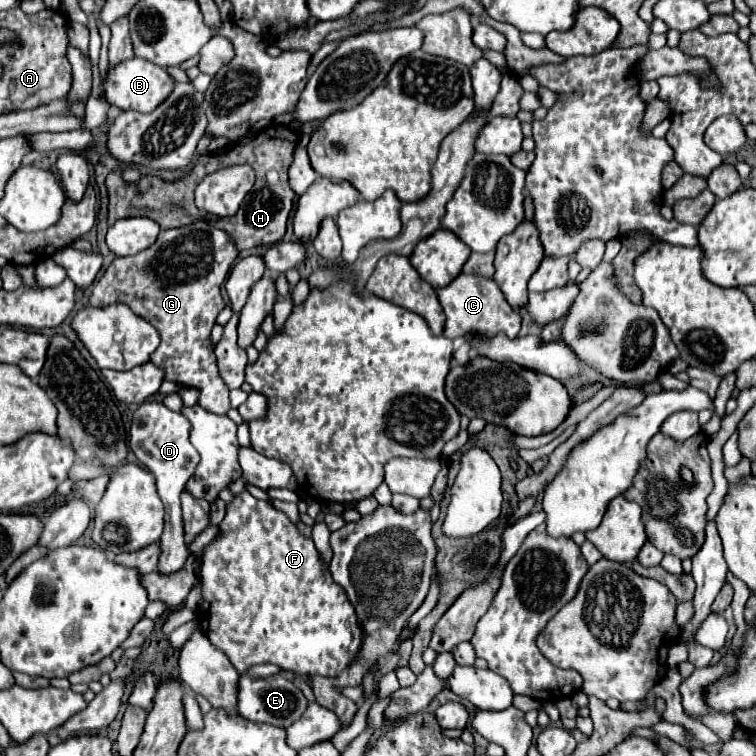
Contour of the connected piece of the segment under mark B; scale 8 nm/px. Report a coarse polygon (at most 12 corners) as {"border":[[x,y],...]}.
{"border":[[138,57],[108,71],[106,99],[152,113],[174,91],[170,73]]}

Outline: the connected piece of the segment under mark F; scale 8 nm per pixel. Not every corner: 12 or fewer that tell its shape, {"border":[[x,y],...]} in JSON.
{"border":[[248,491],[200,565],[238,673],[338,677],[364,631],[312,539]]}

